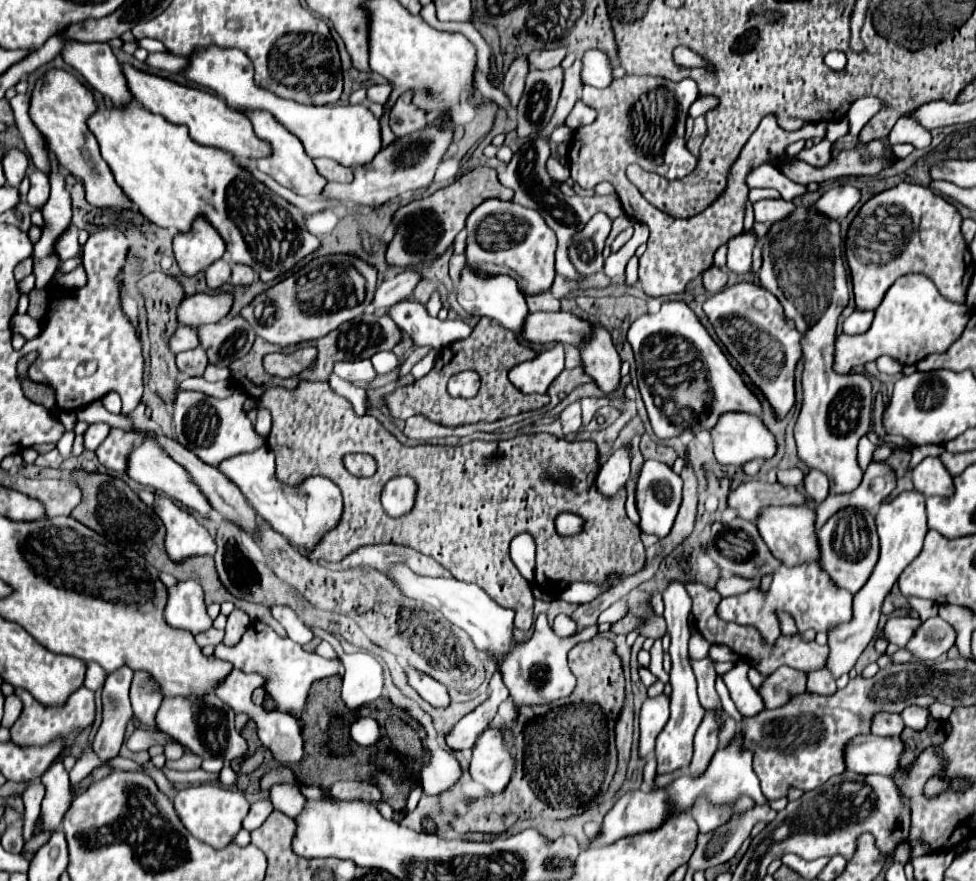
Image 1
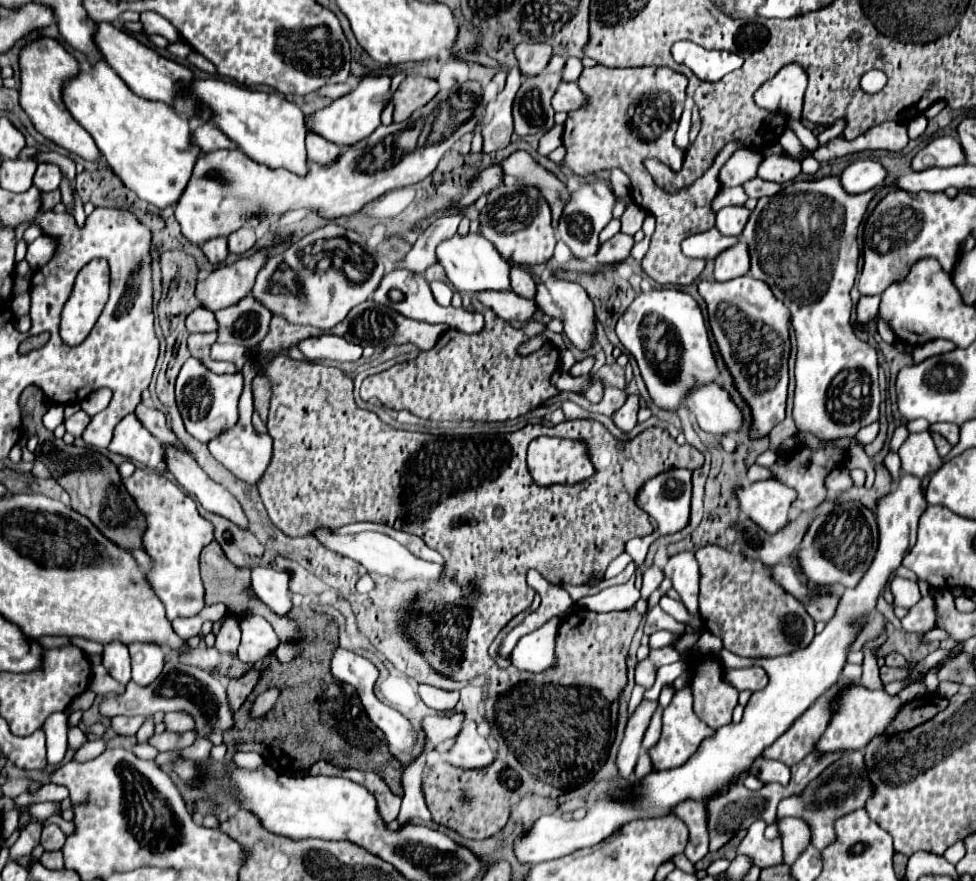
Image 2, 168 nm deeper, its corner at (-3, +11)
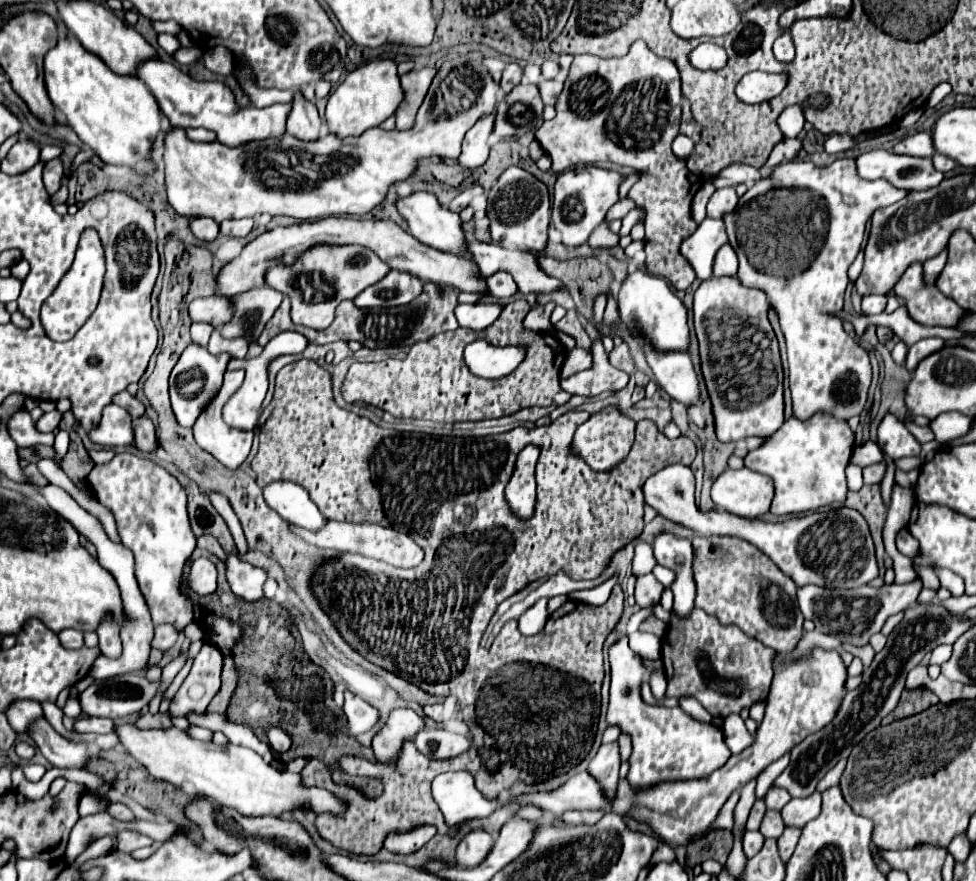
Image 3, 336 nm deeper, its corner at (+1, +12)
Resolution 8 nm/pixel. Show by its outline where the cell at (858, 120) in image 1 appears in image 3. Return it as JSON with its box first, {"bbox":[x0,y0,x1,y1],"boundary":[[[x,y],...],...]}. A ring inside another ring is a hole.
{"bbox":[766,139,804,167],"boundary":[[[782,139],[770,153],[768,161],[766,161],[766,167],[778,167],[782,163],[788,163],[788,161],[794,161],[798,157],[798,153],[802,151],[804,147],[804,141],[802,139]]]}

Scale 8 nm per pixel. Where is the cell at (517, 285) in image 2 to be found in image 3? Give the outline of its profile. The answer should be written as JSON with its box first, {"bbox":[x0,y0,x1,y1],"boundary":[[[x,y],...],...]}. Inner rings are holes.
{"bbox":[488,271,518,301],"boundary":[[[498,271],[494,273],[490,279],[488,279],[488,289],[490,289],[490,295],[504,301],[504,299],[510,299],[516,291],[518,291],[518,285],[516,281],[510,277],[510,273],[504,273],[504,271]]]}

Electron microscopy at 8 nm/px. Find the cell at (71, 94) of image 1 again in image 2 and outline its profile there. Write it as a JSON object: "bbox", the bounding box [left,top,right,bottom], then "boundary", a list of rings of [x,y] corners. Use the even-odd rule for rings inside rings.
{"bbox":[18,36,100,162],"boundary":[[[38,36],[36,40],[30,40],[28,44],[22,46],[18,62],[20,62],[20,90],[18,90],[20,106],[30,116],[34,128],[48,140],[82,156],[84,160],[100,162],[100,152],[94,140],[90,138],[90,134],[86,134],[86,130],[82,130],[82,126],[78,126],[78,122],[74,122],[74,118],[70,118],[70,112],[62,102],[62,82],[66,82],[78,72],[78,62],[74,60],[74,56],[58,40],[50,36]]]}

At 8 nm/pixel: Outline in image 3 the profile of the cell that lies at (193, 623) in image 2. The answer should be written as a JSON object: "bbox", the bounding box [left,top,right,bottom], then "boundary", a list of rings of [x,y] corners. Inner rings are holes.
{"bbox":[152,625,180,651],"boundary":[[[158,625],[154,641],[152,641],[152,647],[166,651],[166,649],[170,649],[176,643],[178,635],[180,635],[180,631],[176,631],[174,625]]]}

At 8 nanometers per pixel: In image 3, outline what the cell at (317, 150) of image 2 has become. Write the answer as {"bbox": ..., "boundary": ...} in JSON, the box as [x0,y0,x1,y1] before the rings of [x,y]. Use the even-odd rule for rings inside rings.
{"bbox":[286,93,322,141],"boundary":[[[300,93],[292,101],[292,113],[286,121],[286,131],[300,141],[316,141],[322,135],[322,119],[312,101],[304,99]]]}

